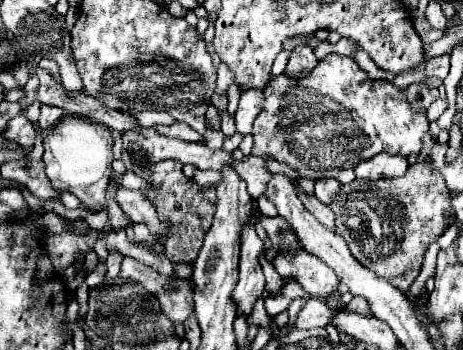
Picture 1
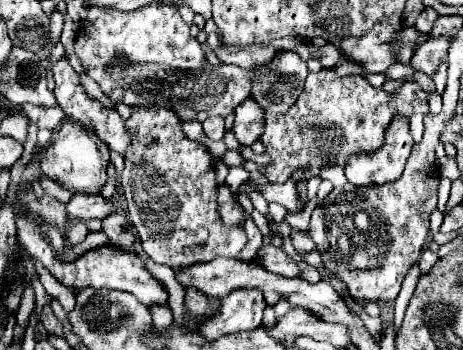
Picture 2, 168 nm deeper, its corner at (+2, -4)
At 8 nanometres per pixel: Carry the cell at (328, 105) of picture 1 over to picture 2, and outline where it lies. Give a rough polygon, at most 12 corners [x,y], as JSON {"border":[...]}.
{"border":[[331,68],[289,112],[265,112],[269,182],[345,166],[383,146],[427,94]]}

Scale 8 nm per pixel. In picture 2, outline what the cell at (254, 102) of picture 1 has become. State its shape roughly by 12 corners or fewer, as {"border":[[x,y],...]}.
{"border":[[247,98],[235,108],[233,132],[251,146],[263,132],[263,108]]}

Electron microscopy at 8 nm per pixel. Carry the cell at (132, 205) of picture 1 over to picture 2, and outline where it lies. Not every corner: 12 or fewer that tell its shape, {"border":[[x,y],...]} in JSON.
{"border":[[75,194],[67,202],[71,220],[105,218],[113,198]]}

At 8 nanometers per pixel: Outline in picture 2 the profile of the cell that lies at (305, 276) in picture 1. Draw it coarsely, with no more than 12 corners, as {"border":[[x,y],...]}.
{"border":[[261,246],[261,266],[273,274],[301,278],[301,266],[281,248]]}

